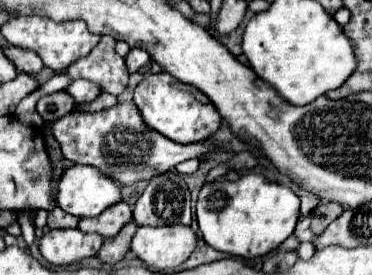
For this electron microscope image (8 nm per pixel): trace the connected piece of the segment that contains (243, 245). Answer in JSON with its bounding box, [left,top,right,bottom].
[196,173,300,259]

